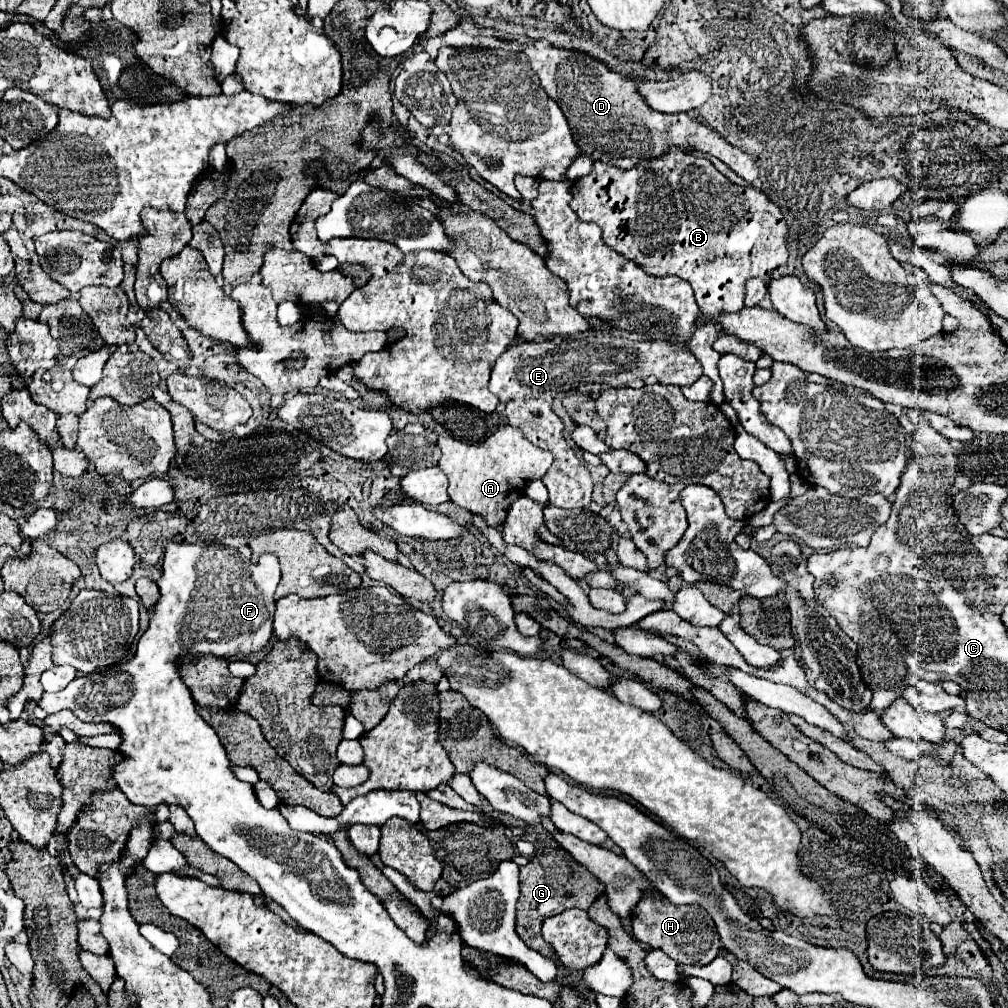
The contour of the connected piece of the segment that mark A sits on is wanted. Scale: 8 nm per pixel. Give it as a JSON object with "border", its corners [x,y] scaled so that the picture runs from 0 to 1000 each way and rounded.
{"border":[[[506,422],[496,424],[476,441],[464,441],[450,434],[435,434],[435,443],[438,445],[435,463],[446,475],[446,497],[450,497],[454,503],[478,511],[488,523],[500,521],[506,497],[520,491],[522,479],[540,473],[540,469],[548,461],[546,449],[530,445],[530,441],[522,438],[518,428]]]}

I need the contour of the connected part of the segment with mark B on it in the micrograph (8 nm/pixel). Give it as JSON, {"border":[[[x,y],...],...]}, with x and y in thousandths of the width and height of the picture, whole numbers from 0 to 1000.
{"border":[[[665,148],[663,152],[659,152],[657,156],[653,158],[645,158],[645,160],[639,160],[635,162],[633,166],[625,168],[625,170],[615,170],[613,166],[609,164],[599,164],[595,160],[591,160],[587,164],[587,170],[573,178],[571,182],[567,182],[567,199],[565,199],[565,205],[567,209],[573,213],[575,219],[583,219],[583,221],[591,221],[595,227],[597,227],[597,235],[601,239],[601,243],[605,243],[607,247],[611,247],[613,251],[617,251],[619,255],[623,255],[625,259],[629,259],[631,263],[635,263],[643,273],[647,275],[663,275],[663,273],[671,273],[679,279],[683,279],[688,287],[688,295],[690,295],[690,301],[694,305],[694,309],[698,313],[704,313],[704,311],[728,311],[728,309],[734,309],[738,305],[738,293],[740,293],[740,279],[746,277],[746,275],[754,275],[756,279],[764,279],[766,275],[766,269],[774,263],[778,263],[782,259],[782,245],[780,245],[780,233],[782,233],[782,223],[778,219],[778,213],[776,209],[772,207],[772,203],[764,201],[760,197],[760,193],[756,189],[750,189],[746,186],[732,186],[728,184],[726,180],[722,180],[714,170],[710,170],[710,166],[698,158],[698,156],[688,156],[687,152],[677,152],[675,148]]]}

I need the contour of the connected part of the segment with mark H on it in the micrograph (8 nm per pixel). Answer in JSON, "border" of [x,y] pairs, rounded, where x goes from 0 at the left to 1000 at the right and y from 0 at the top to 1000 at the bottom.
{"border":[[[641,886],[633,898],[627,902],[627,920],[629,930],[635,936],[641,936],[645,941],[657,941],[665,951],[673,957],[702,957],[706,955],[714,941],[714,928],[710,924],[710,918],[706,910],[696,902],[694,898],[669,898],[655,886],[647,890],[647,886]]]}

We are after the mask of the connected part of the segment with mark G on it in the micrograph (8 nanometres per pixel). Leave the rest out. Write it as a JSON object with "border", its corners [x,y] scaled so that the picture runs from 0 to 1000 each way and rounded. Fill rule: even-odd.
{"border":[[[534,836],[534,842],[526,850],[524,858],[516,860],[516,892],[512,898],[512,926],[518,930],[518,934],[538,945],[540,949],[550,949],[548,938],[544,938],[536,926],[536,918],[542,910],[548,910],[552,906],[558,906],[565,900],[573,902],[583,902],[595,886],[599,886],[597,874],[589,872],[589,868],[583,866],[579,858],[569,854],[569,850],[550,838],[550,836]]]}

